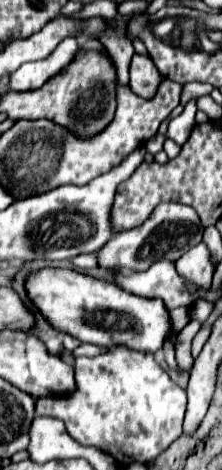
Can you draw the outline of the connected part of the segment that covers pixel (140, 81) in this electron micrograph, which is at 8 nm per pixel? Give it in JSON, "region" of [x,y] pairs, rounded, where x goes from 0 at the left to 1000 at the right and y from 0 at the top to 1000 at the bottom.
{"region":[[[604,117],[586,130],[586,189],[622,206],[685,211],[703,202],[703,189],[730,172],[721,151],[703,147],[694,130],[667,117]]]}

